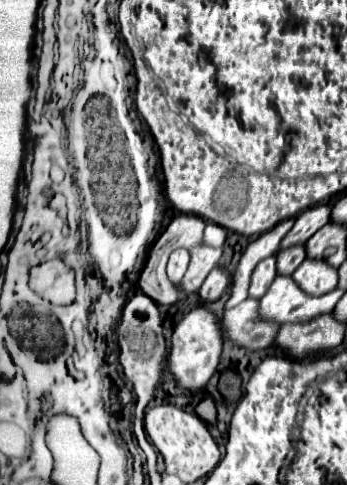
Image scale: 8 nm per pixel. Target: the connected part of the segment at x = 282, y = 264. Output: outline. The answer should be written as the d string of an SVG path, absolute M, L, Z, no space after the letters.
M295 244L293 248L277 252L277 274L291 274L307 258L305 246Z

